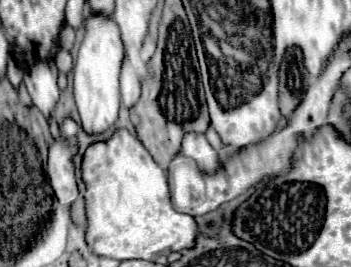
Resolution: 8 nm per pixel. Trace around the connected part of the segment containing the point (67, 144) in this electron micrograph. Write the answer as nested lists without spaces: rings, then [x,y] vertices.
[[[64,117],[64,121],[60,123],[60,139],[50,145],[48,177],[62,205],[72,205],[80,195],[74,173],[74,155],[78,153],[78,131],[80,125],[72,117]]]

